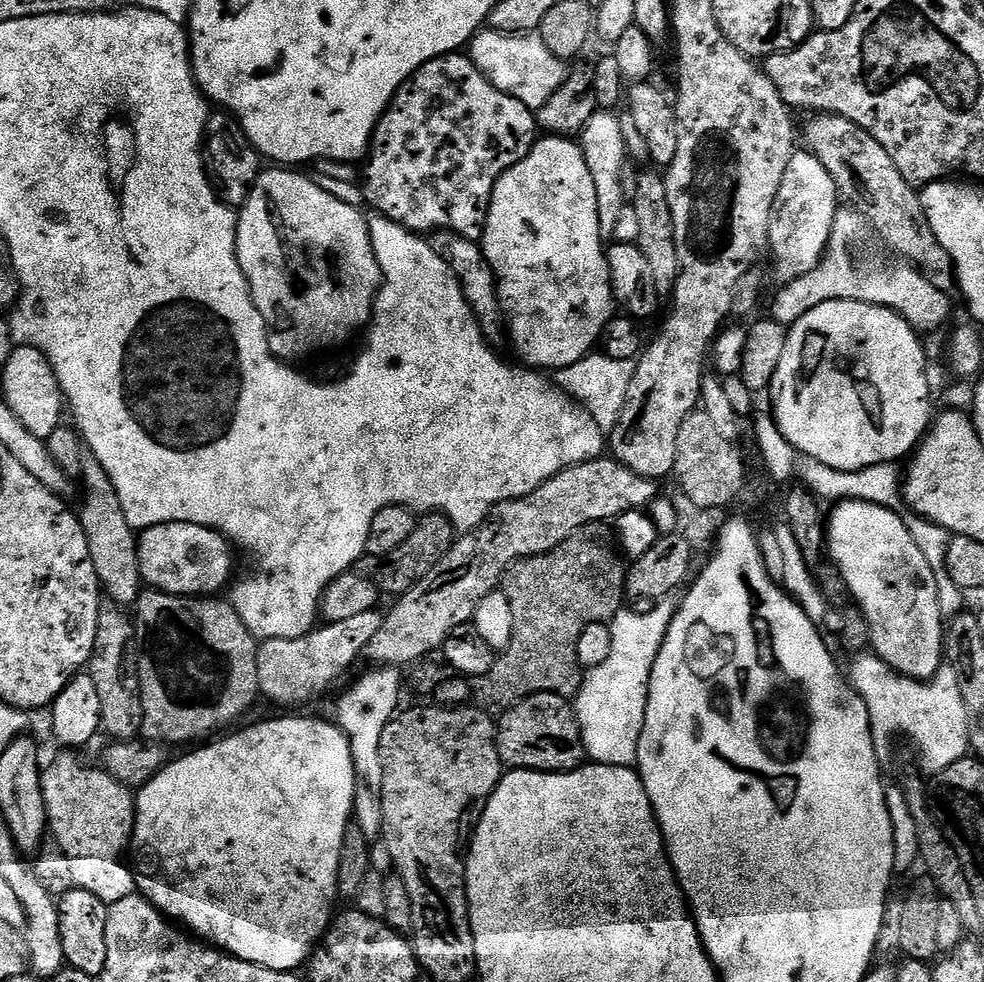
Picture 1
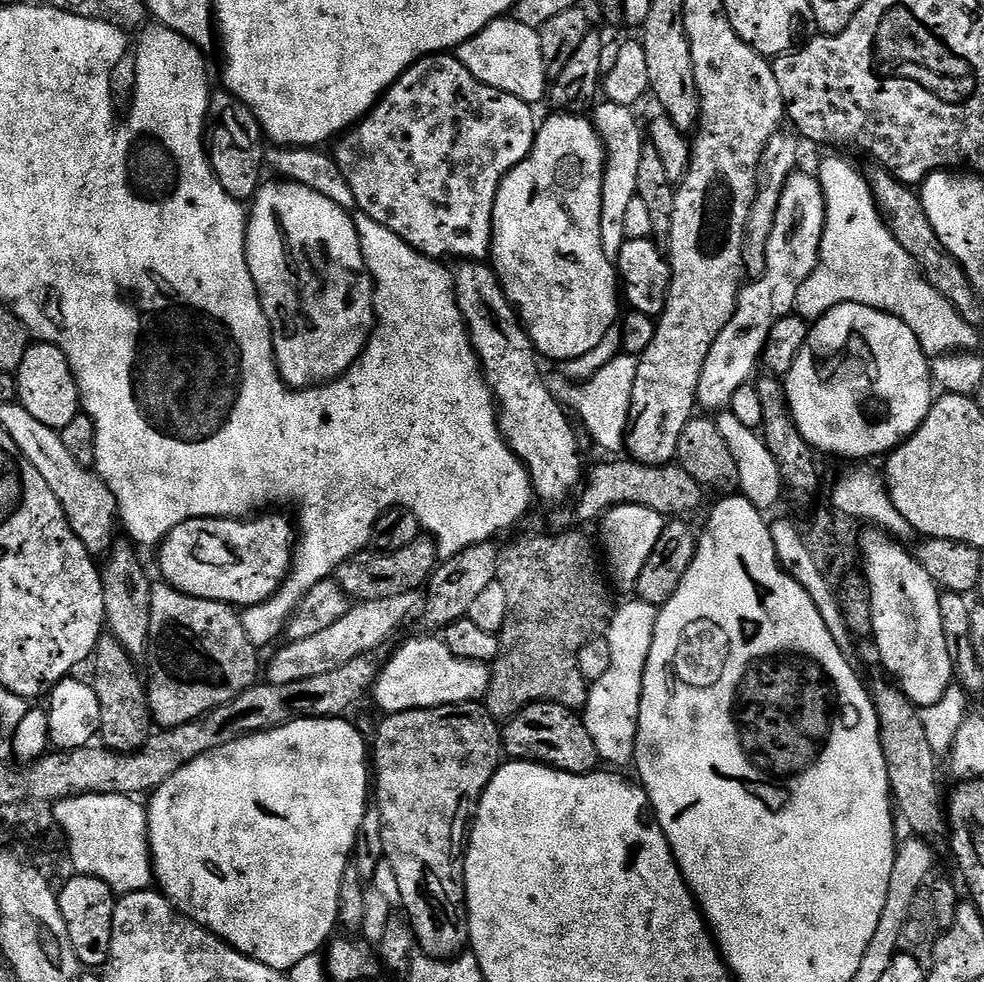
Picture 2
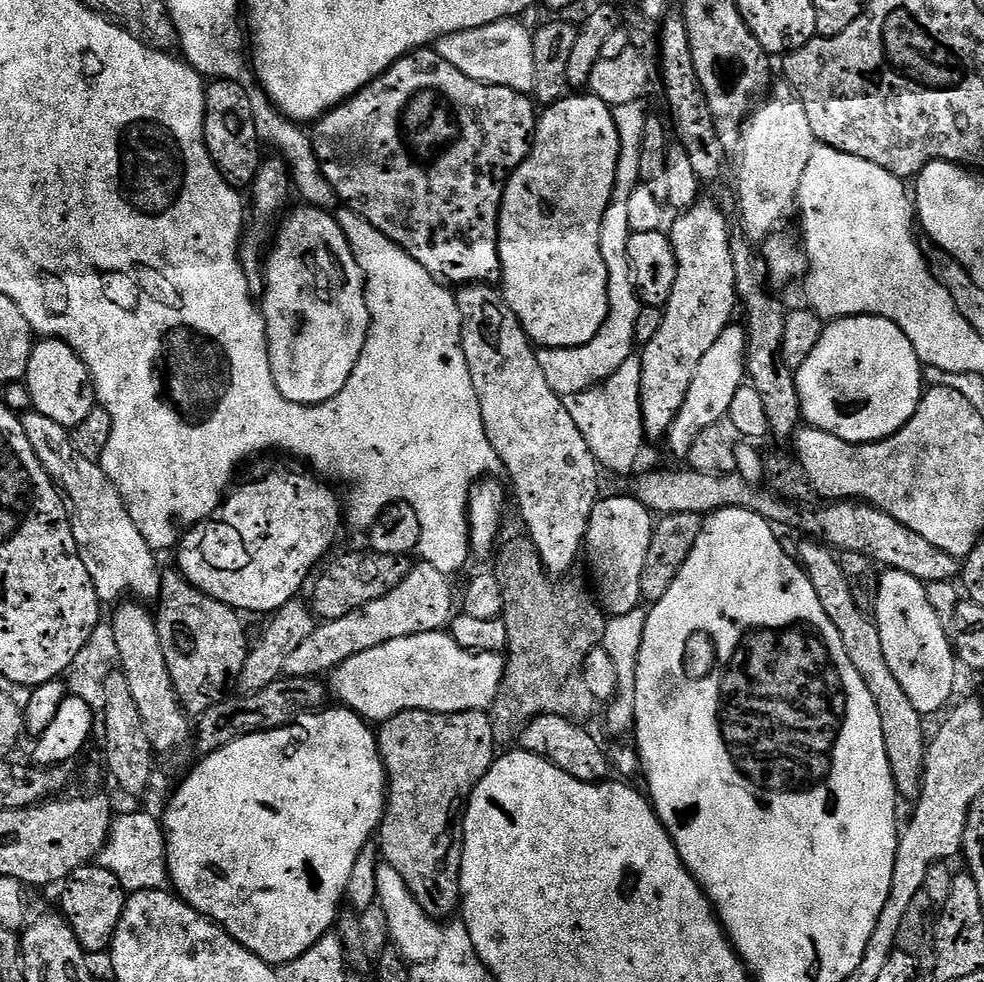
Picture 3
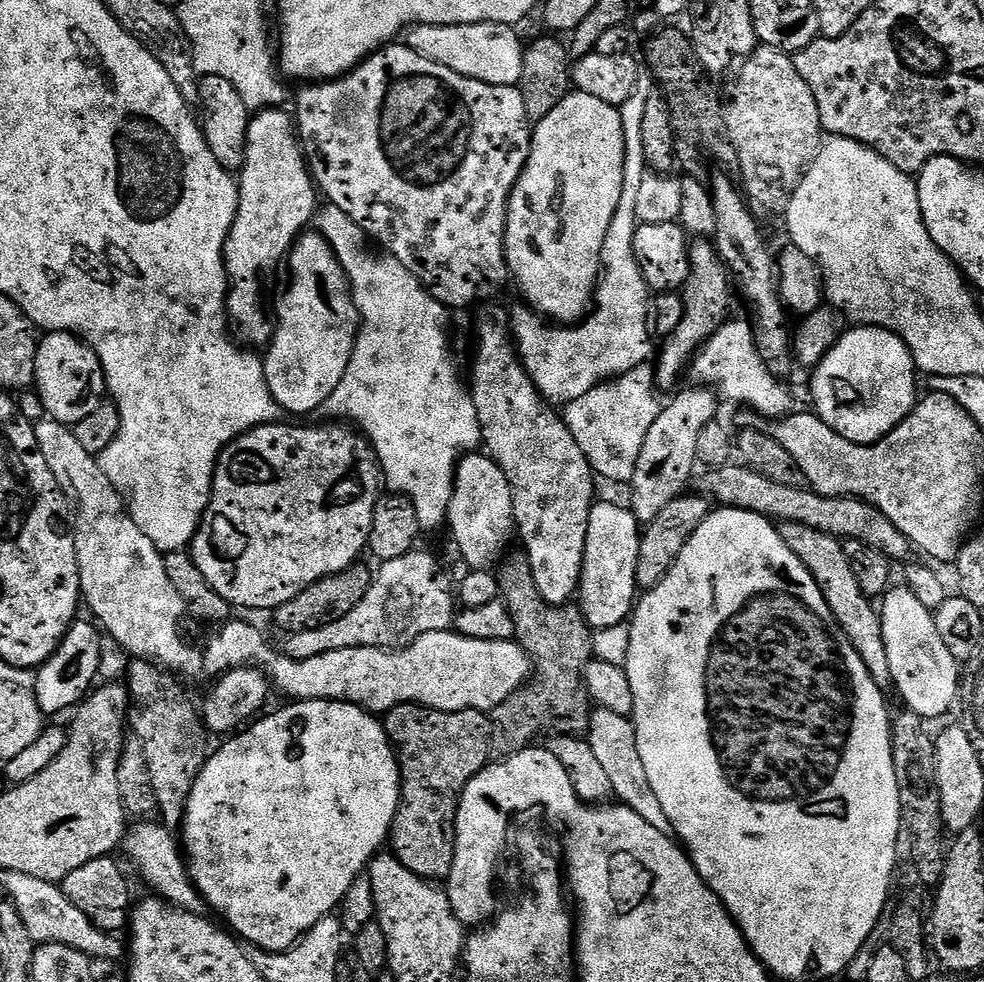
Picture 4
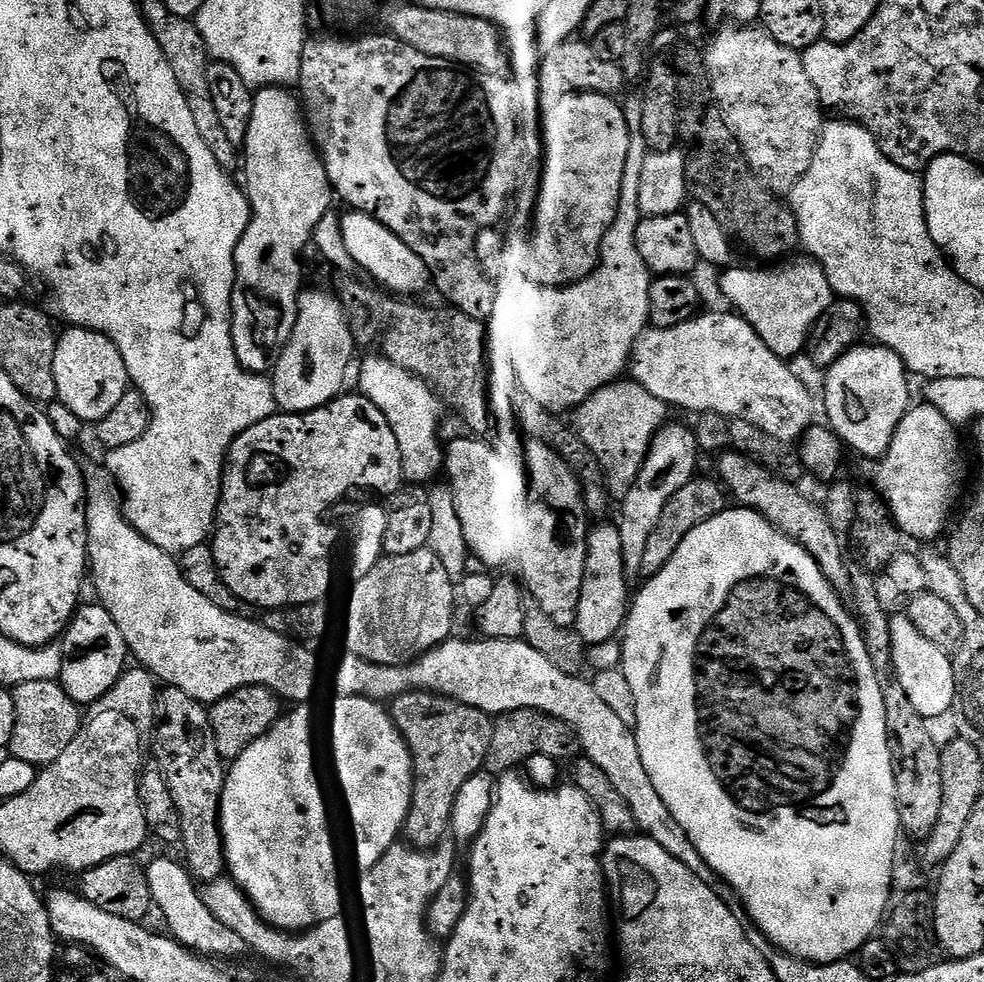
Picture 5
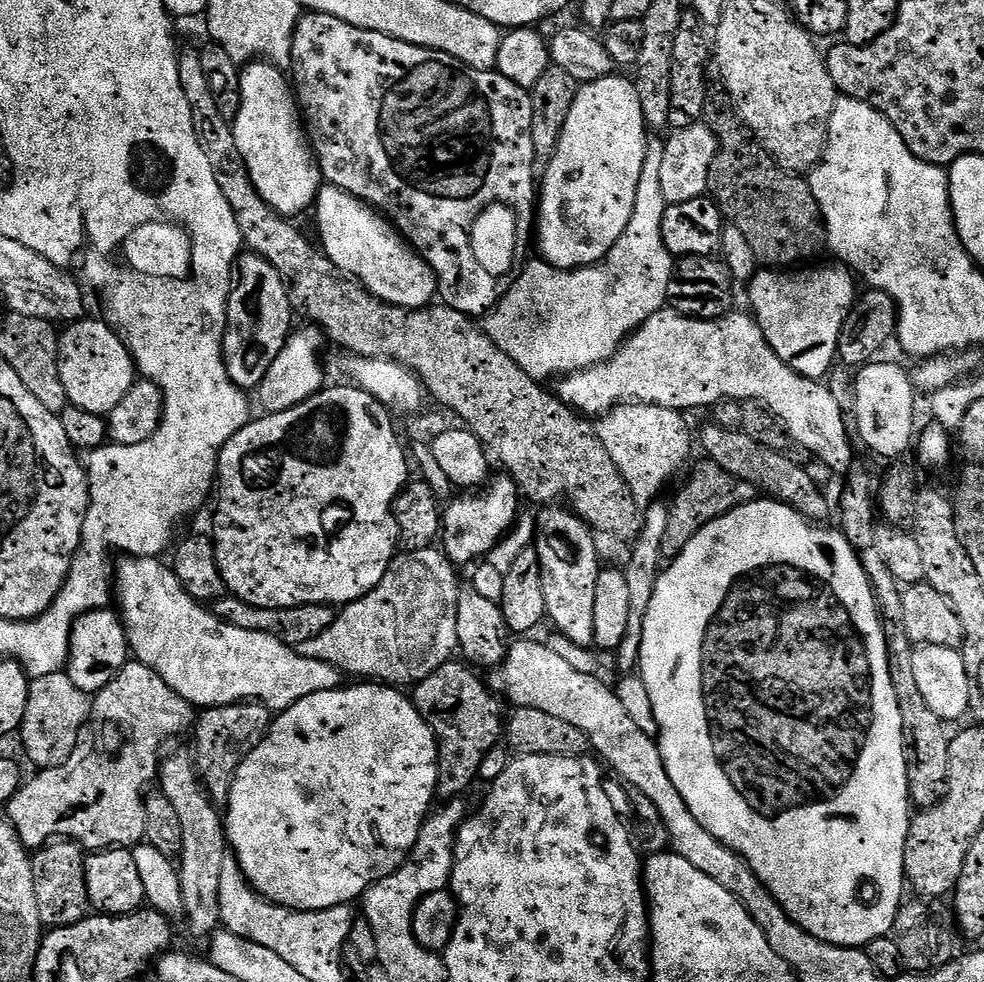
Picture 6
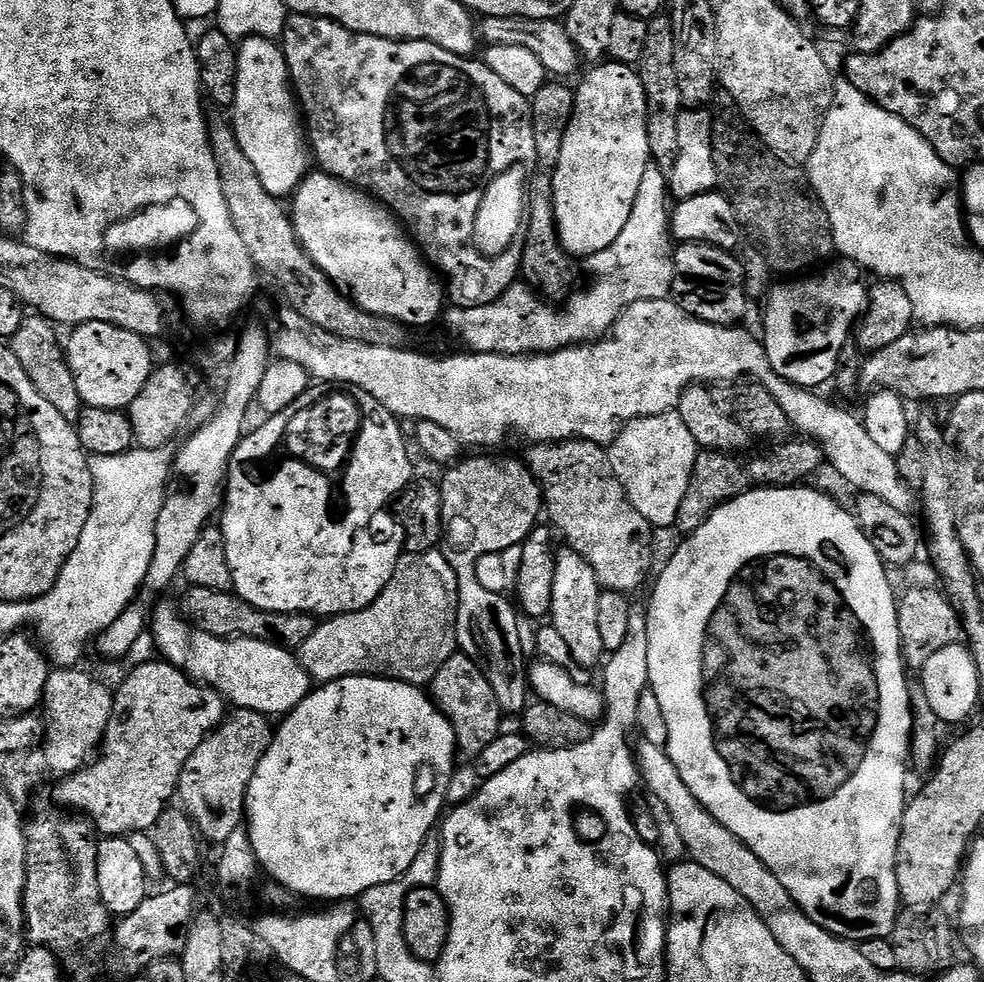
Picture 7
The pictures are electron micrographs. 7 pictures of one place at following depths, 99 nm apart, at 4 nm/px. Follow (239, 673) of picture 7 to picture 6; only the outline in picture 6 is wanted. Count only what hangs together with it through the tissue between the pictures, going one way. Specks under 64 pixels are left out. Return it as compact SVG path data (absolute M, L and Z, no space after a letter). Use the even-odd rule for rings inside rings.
M130 556L121 559L121 564L115 565L114 574L114 600L120 603L118 607L119 615L122 617L124 626L124 635L128 638L128 647L131 655L135 657L139 663L146 665L150 670L157 672L162 678L162 682L166 682L166 686L170 686L170 690L174 690L182 699L192 705L197 710L206 708L217 708L218 706L226 706L227 704L238 704L241 702L255 702L263 704L265 708L273 713L279 714L284 709L294 706L302 698L306 698L310 694L318 694L326 690L334 690L341 687L342 673L340 669L335 668L332 664L322 662L318 658L306 658L300 655L295 647L283 644L278 638L274 638L270 634L262 634L254 630L238 630L238 626L230 626L224 620L219 620L199 599L192 596L191 593L184 587L184 583L180 581L176 572L167 564L163 564L163 559L154 556Z

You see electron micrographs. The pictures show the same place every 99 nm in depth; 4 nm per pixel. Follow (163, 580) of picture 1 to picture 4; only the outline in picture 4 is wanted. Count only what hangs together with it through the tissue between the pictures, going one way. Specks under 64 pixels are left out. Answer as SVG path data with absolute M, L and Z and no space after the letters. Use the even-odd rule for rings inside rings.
M332 422L336 424L330 425L329 428L307 428L304 424L280 423L260 424L257 428L251 428L249 432L244 433L237 440L233 440L221 452L220 461L216 464L214 511L210 518L205 519L204 523L200 525L200 530L190 545L190 555L198 570L202 572L202 577L206 578L206 582L213 588L214 592L217 592L233 609L269 608L269 610L275 610L281 608L283 604L293 600L297 594L309 588L314 582L351 568L363 557L360 555L368 548L376 505L382 499L380 459L376 457L375 448L372 447L372 443L368 441L368 437L363 432L344 422Z

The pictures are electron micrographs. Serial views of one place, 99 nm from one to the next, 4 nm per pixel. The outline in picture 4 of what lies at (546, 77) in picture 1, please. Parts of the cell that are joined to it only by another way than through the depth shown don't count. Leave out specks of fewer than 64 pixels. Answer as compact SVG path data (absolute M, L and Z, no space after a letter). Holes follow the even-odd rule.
M417 24L407 29L406 43L418 54L422 54L422 58L430 58L438 62L438 66L450 66L450 70L466 78L474 78L487 84L516 86L522 78L526 47L525 41L520 41L516 31L517 29L510 24Z

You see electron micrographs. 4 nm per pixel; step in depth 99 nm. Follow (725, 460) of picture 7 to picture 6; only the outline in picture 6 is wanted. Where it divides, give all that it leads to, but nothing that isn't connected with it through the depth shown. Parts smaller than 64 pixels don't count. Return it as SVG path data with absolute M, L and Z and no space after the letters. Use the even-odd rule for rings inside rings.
M707 458L701 459L701 464L688 476L688 481L680 488L680 493L672 500L672 509L666 513L666 532L664 534L663 551L669 554L681 552L694 538L694 534L702 531L711 520L722 518L728 512L749 504L757 499L757 489L750 482L742 482L732 474L726 474L722 466Z

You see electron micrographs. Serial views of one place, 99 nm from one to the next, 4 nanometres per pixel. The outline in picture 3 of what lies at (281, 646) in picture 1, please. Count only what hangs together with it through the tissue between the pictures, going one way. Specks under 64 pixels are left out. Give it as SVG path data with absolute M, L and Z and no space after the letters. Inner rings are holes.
M427 562L417 563L410 574L382 598L354 610L337 620L317 623L314 634L286 658L285 673L290 676L323 677L338 667L346 658L362 654L374 646L394 642L394 638L410 638L414 634L439 632L449 627L454 615L452 609L452 588L449 577L443 576Z

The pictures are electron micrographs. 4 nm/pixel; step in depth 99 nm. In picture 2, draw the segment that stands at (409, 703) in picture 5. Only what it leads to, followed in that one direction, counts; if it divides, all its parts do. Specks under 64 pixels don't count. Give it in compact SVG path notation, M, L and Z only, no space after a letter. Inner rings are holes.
M476 702L467 704L443 704L437 708L415 708L405 712L393 712L383 717L384 721L376 728L376 737L370 740L370 768L374 773L374 807L380 811L382 818L382 850L394 878L398 878L399 907L404 908L403 915L410 925L410 931L416 938L419 951L426 956L451 958L461 955L469 947L468 942L468 908L465 906L468 887L464 881L466 863L466 837L470 832L470 821L476 811L486 786L494 778L502 763L502 728L487 707Z

